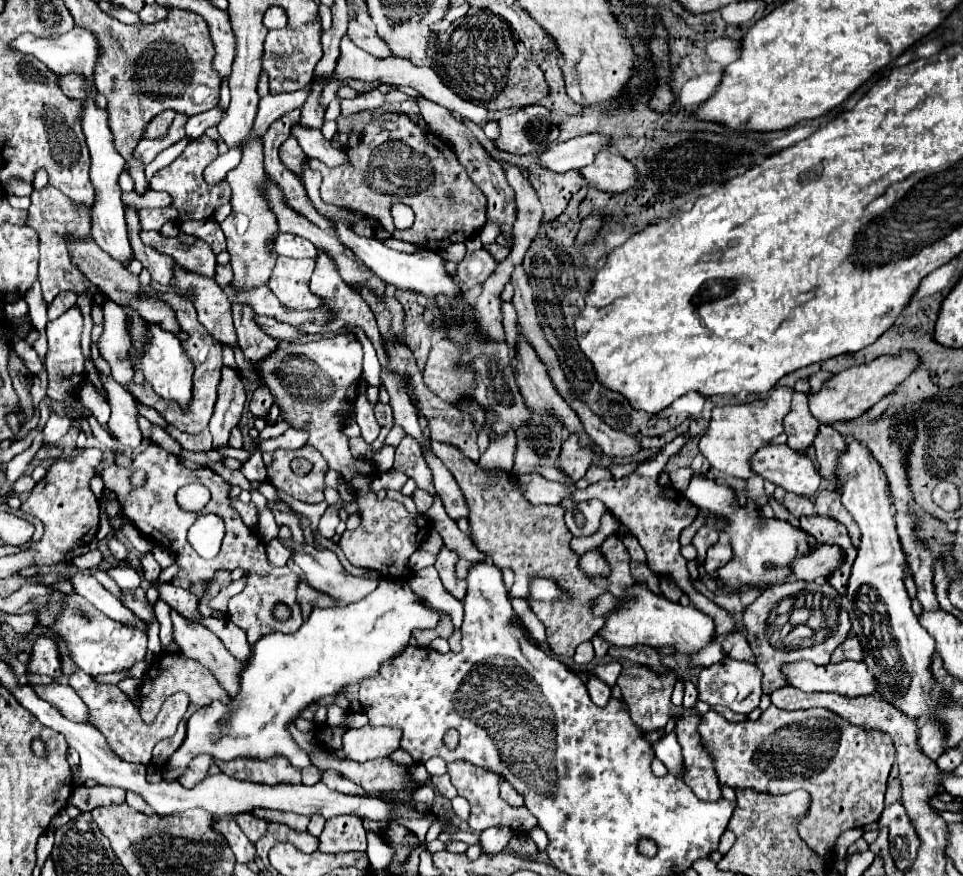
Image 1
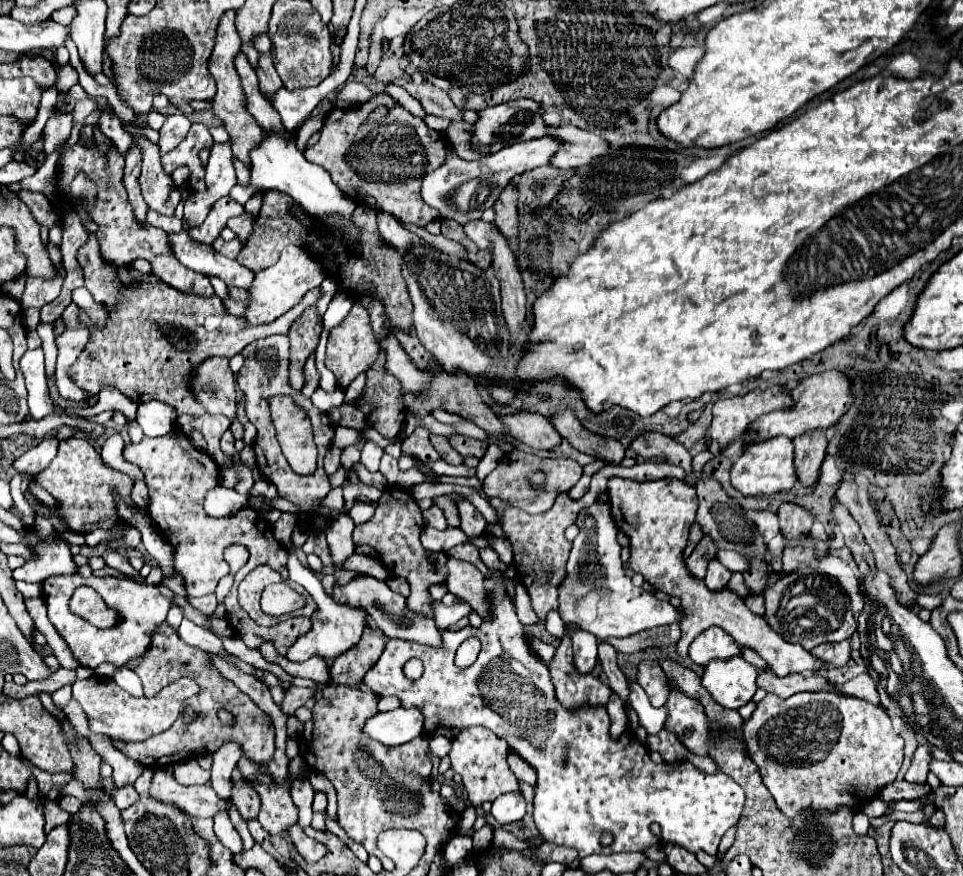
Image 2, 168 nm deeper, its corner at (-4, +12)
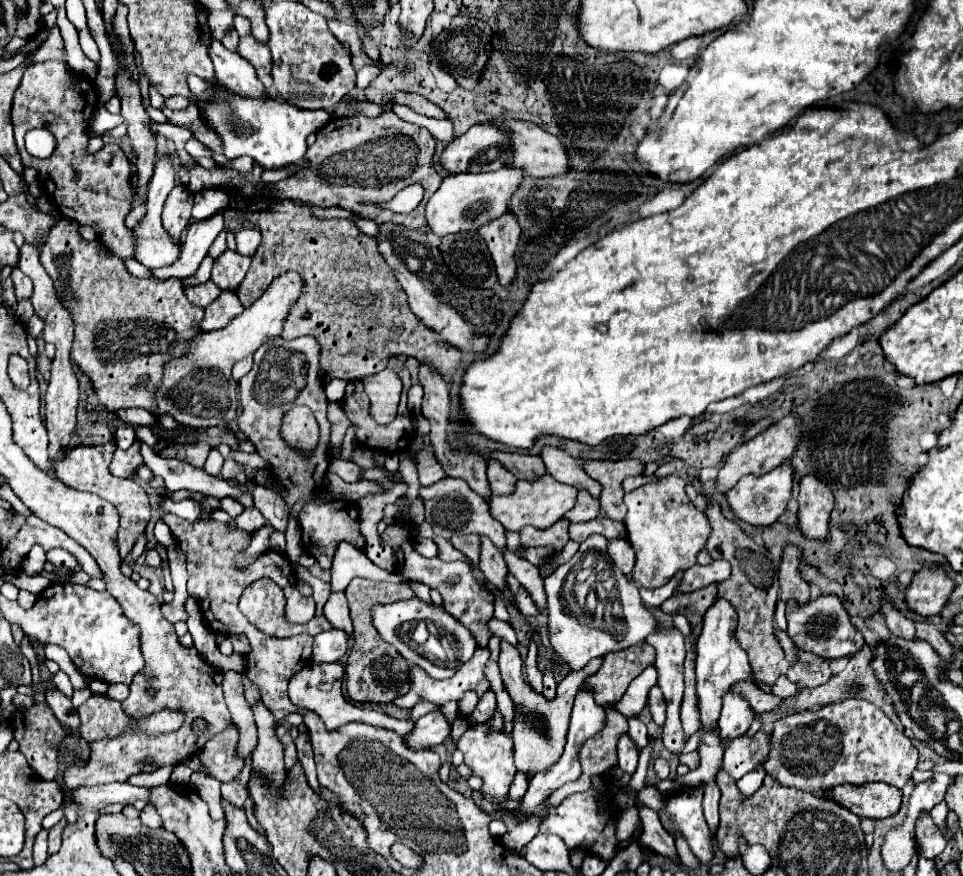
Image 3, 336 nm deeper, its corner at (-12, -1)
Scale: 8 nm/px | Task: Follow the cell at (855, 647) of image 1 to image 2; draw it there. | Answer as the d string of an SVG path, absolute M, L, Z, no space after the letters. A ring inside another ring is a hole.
M850 641L842 643L824 643L810 651L814 657L824 661L828 667L844 667L850 659Z

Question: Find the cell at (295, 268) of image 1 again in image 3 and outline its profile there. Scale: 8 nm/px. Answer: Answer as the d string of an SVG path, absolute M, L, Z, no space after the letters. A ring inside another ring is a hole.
M284 272L272 280L270 288L226 328L198 336L194 344L180 356L164 366L162 386L158 396L158 416L170 414L180 424L192 428L212 428L230 424L238 414L238 382L232 378L232 366L246 356L252 356L266 340L282 334L282 324L290 316L294 300L302 294L302 278L298 272Z

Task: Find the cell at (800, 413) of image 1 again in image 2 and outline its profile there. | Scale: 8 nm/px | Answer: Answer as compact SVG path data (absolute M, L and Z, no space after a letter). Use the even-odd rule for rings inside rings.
M814 431L814 435L802 435L802 439L794 439L794 447L796 447L796 451L794 451L794 469L796 469L798 481L804 487L812 487L818 481L820 465L822 465L824 455L826 455L826 435L824 435L824 431Z

